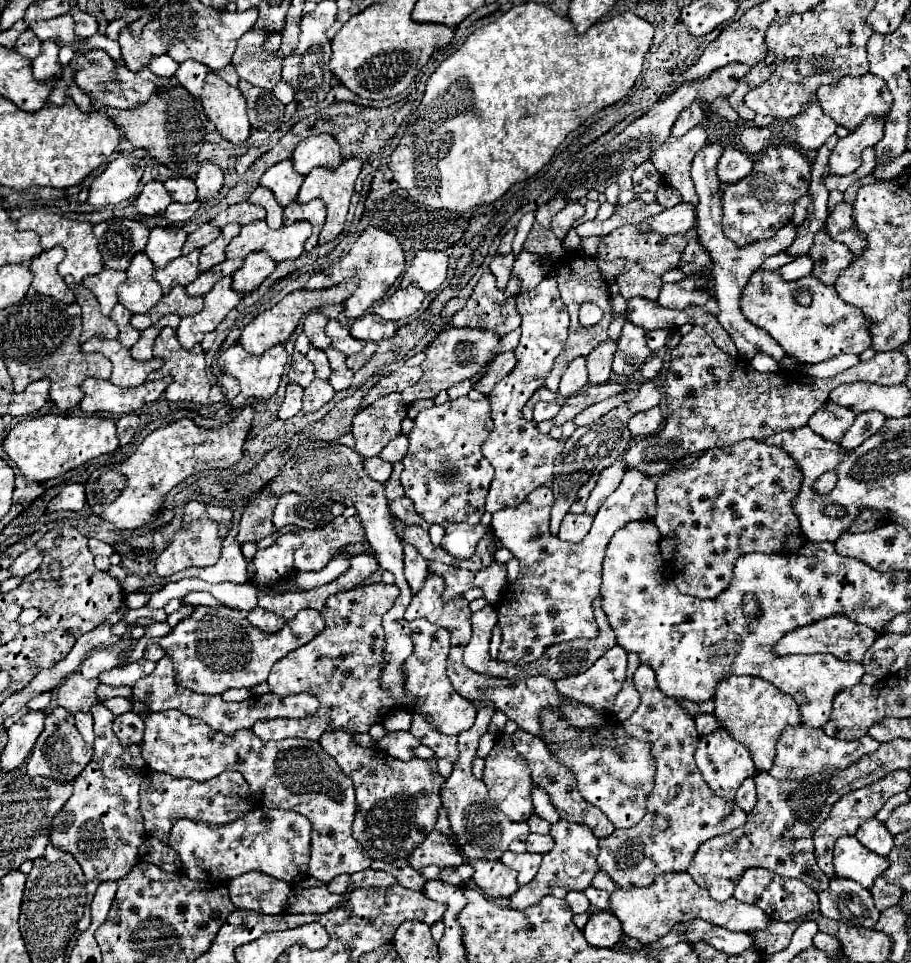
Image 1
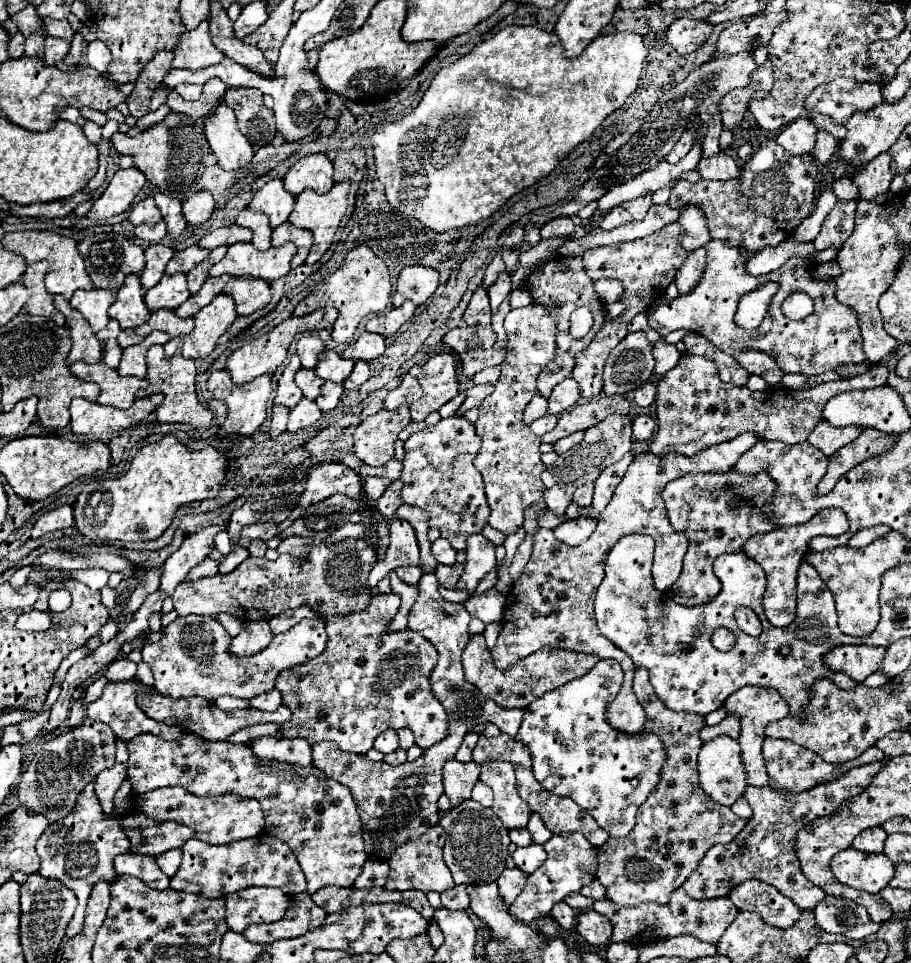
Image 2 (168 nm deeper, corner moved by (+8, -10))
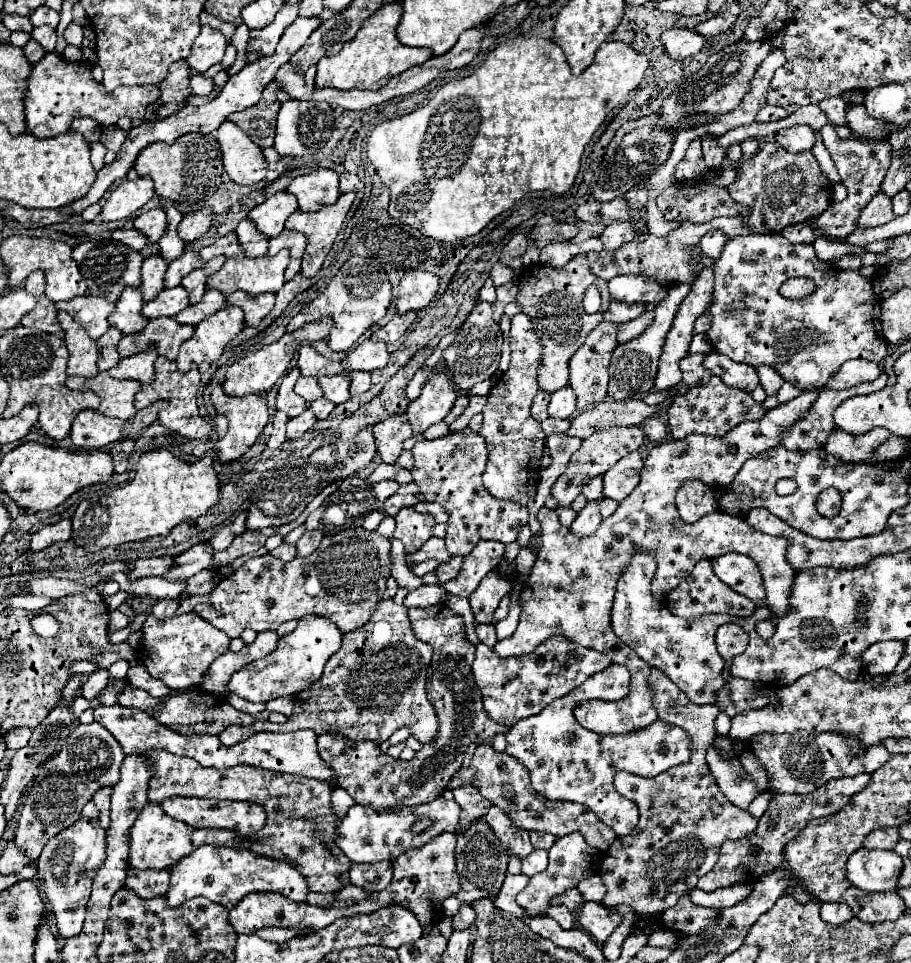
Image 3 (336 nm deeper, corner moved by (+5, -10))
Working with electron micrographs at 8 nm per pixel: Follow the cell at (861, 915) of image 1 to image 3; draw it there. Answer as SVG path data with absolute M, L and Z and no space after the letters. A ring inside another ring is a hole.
M824 902L820 906L820 916L824 922L832 924L832 926L840 926L846 924L848 920L854 918L854 912L848 904L836 904L836 902Z

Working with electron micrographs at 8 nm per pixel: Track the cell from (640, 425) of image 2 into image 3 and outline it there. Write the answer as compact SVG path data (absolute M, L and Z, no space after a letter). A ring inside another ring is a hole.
M656 416L648 418L648 420L644 422L642 430L644 430L644 434L646 434L652 442L660 442L660 440L664 440L666 434L668 434L668 426L666 426L666 422L662 422L662 420L656 418Z

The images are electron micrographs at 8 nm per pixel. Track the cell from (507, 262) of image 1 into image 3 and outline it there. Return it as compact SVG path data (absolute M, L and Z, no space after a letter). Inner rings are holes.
M510 280L510 282L502 284L502 286L498 286L498 288L496 288L496 292L498 292L498 298L496 298L496 302L494 302L494 320L496 320L496 322L500 322L502 312L504 312L504 306L506 306L508 302L516 300L518 284L516 284L516 280Z

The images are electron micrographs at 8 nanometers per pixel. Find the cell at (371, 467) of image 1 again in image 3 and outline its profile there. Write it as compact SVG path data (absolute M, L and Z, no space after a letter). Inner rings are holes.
M384 480L384 482L378 482L378 484L374 486L374 496L376 496L380 502L384 502L384 500L390 498L396 490L398 490L398 484L396 484L396 482Z

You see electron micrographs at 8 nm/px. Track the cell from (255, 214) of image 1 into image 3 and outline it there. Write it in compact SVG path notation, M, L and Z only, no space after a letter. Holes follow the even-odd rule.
M230 232L230 234L226 234L226 236L218 238L214 244L204 246L204 248L200 250L200 256L202 256L204 260L210 260L210 258L214 258L214 256L218 256L218 254L224 254L226 258L230 258L230 256L236 256L236 258L244 256L244 252L242 252L242 248L240 248L240 242L236 240L236 232Z

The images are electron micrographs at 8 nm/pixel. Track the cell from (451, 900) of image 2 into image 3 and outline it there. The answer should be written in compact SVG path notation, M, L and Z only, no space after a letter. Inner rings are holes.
M462 904L458 914L452 916L452 926L454 930L460 930L460 928L470 928L474 924L474 918L476 918L476 912L470 904Z

